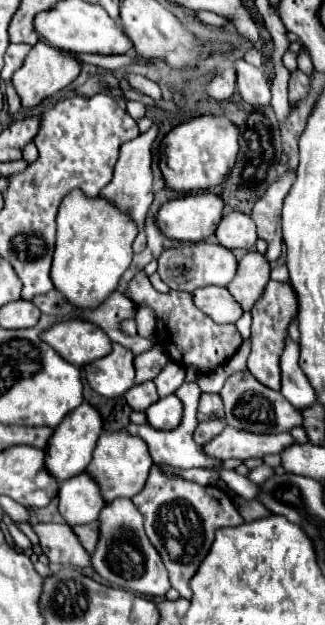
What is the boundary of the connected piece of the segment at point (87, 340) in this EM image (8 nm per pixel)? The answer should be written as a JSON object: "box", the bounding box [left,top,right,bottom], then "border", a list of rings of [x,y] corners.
{"box":[42,320,112,366],"border":[[[84,320],[54,324],[42,332],[42,340],[46,340],[64,360],[74,366],[84,366],[104,358],[112,348],[112,340],[106,336],[106,332]]]}

